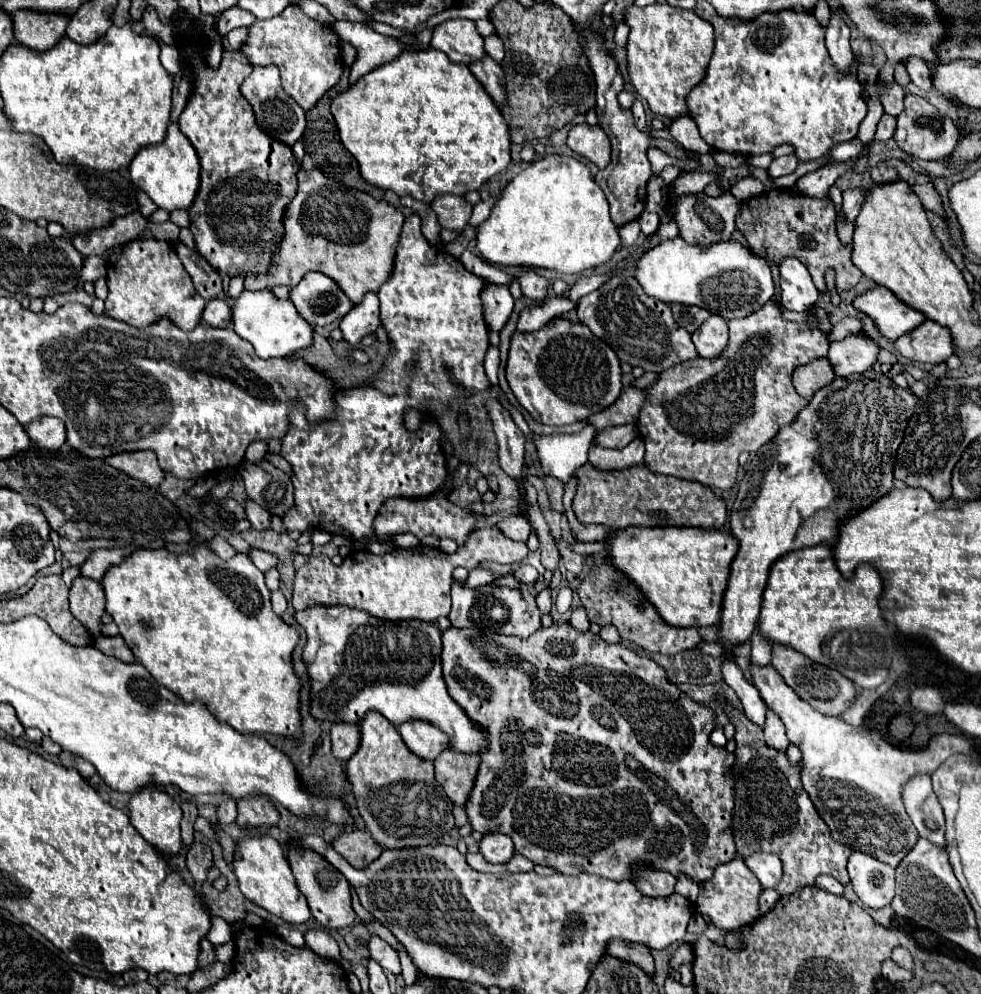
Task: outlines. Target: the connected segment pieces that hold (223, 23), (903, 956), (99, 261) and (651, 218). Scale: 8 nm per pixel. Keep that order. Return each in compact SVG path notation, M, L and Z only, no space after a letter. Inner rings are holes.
M230 7L228 11L224 11L216 29L218 29L220 35L226 35L232 29L238 29L238 27L250 27L254 21L256 21L256 17L250 11L244 11L240 7Z
M896 947L896 949L892 951L892 961L894 961L896 965L900 965L902 969L914 971L914 961L912 961L912 955L910 955L910 953L908 953L908 949L904 949L904 947Z
M87 257L80 273L80 283L95 282L100 277L106 277L107 263L102 257Z
M642 213L640 215L640 227L644 235L652 235L658 229L658 215L656 213Z

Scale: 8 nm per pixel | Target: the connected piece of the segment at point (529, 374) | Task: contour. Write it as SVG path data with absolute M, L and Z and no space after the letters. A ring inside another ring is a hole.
M556 317L538 331L514 331L506 379L518 403L540 423L568 425L610 407L622 389L620 359L580 321Z

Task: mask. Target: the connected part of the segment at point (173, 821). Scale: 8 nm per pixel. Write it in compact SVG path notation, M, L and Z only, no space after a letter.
M148 787L132 797L128 809L130 823L150 845L164 855L176 855L180 851L182 809L170 795Z

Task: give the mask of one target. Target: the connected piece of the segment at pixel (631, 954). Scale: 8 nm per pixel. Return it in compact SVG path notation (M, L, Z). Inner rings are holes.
M612 939L606 947L606 953L612 957L618 957L622 961L630 961L638 967L642 967L648 975L654 973L654 961L650 955L650 949L646 949L640 943L630 943L624 939Z

